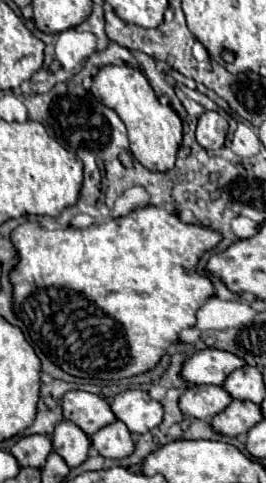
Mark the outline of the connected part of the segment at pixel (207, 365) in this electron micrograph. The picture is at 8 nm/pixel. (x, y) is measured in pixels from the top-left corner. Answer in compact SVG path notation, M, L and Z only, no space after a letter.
M203 348L183 364L181 376L191 384L223 384L233 370L243 366L245 360L233 352Z

